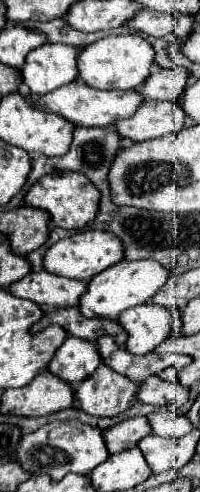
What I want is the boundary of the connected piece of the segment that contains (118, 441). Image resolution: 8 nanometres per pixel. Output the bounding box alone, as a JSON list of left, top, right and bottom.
[103,416,151,454]

